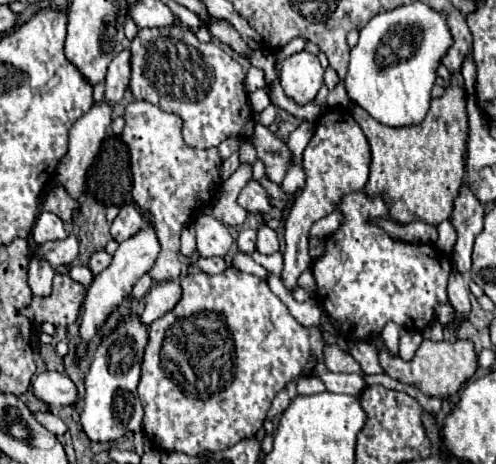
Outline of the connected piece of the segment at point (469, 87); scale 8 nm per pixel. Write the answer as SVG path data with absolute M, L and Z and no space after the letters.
M470 54L466 56L466 60L462 64L462 76L466 80L466 92L472 94L474 88L476 88L476 64L474 64L474 60L472 60Z

